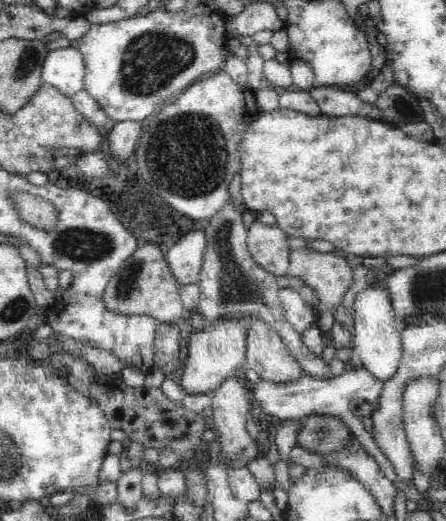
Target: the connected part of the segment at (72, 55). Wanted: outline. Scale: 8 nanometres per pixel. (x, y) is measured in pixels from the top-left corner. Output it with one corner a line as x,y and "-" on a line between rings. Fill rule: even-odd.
73,47
49,51
42,64
42,80
66,97
83,89
85,78
84,55

